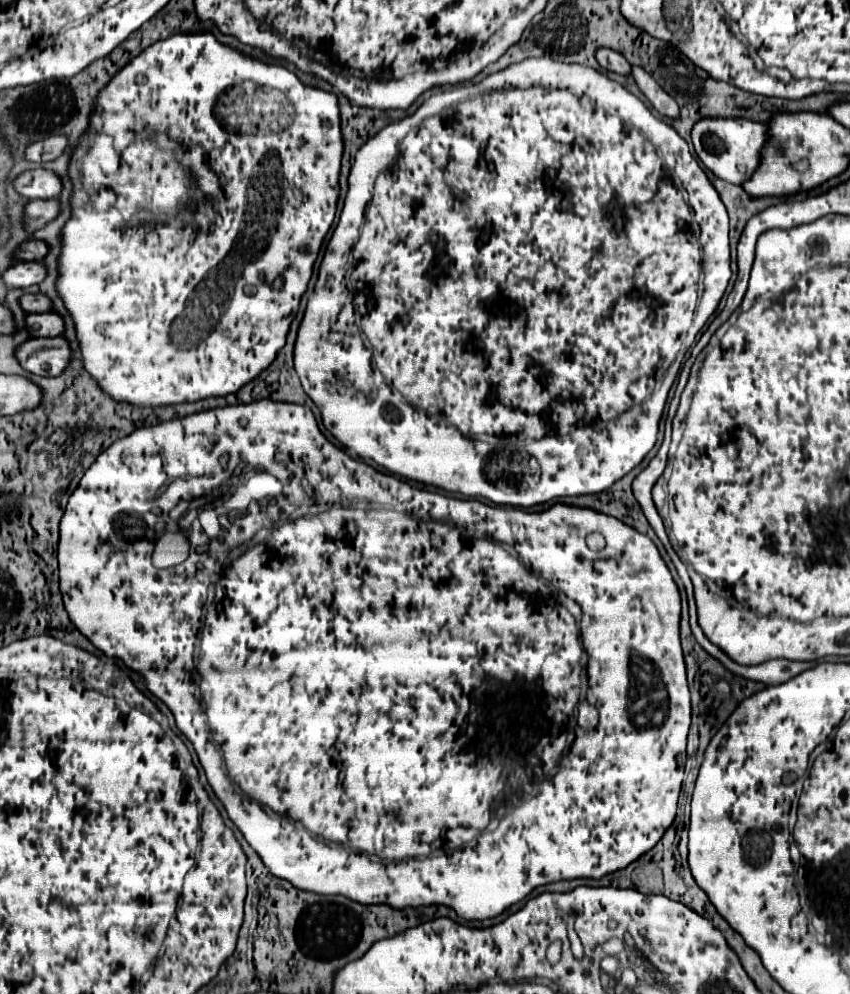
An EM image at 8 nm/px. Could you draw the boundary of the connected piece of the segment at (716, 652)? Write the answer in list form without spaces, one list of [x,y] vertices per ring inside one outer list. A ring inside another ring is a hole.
[[[689,601],[691,605],[691,629],[693,629],[693,635],[697,637],[699,645],[711,653],[715,659],[719,659],[731,673],[737,673],[745,679],[753,679],[753,681],[761,681],[765,685],[779,685],[779,683],[785,683],[789,681],[791,677],[799,675],[801,671],[813,667],[813,663],[799,663],[799,661],[787,661],[787,659],[773,659],[773,661],[767,661],[767,663],[761,663],[761,665],[751,665],[751,667],[745,667],[745,665],[739,665],[735,663],[733,659],[729,659],[717,645],[713,645],[701,631],[701,627],[697,625],[697,613],[693,609],[693,601]]]

